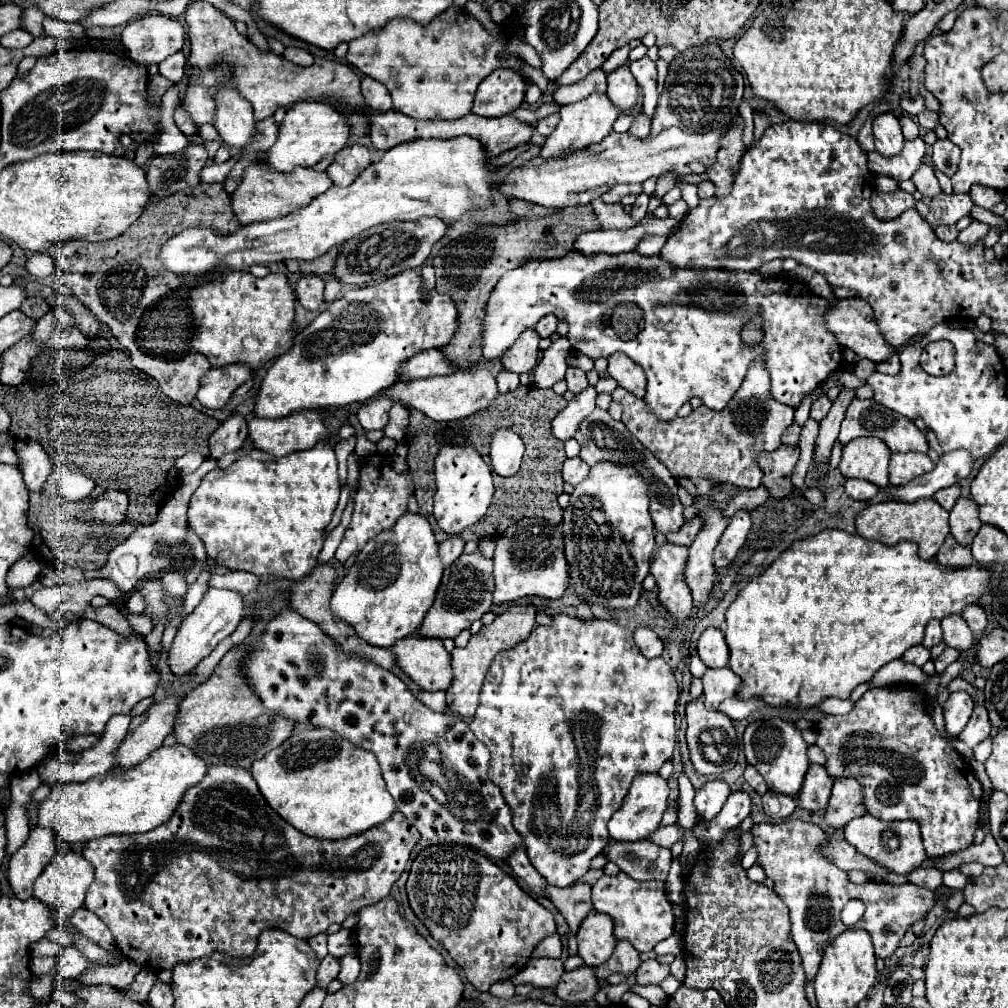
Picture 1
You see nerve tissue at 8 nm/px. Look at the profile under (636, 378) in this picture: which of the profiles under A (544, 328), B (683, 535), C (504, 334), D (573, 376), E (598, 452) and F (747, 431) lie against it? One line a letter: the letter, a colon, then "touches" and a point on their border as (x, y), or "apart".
A: apart
B: apart
C: touches (637, 365)
D: apart
E: apart
F: touches (630, 392)

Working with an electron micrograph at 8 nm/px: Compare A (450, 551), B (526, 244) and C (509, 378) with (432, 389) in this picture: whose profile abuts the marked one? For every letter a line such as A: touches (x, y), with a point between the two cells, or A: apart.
A: apart
B: touches (464, 371)
C: touches (497, 385)

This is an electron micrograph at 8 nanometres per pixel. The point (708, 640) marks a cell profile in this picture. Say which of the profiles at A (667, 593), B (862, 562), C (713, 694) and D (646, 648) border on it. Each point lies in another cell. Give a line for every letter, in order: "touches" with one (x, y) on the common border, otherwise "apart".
A: apart
B: touches (727, 647)
C: touches (718, 667)
D: apart

